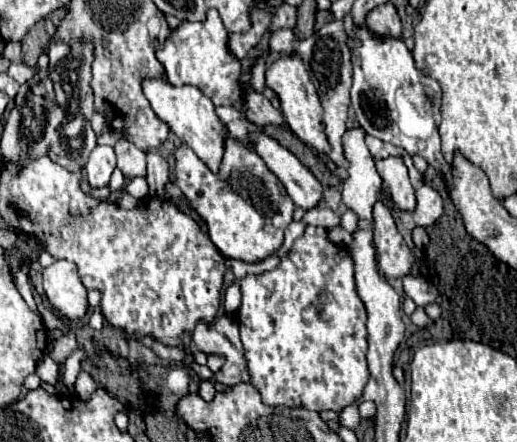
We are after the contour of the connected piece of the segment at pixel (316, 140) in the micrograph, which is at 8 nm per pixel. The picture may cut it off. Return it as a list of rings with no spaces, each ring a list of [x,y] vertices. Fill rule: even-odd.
[[[282,56],[278,58],[268,70],[266,70],[266,86],[272,88],[280,102],[282,102],[282,112],[286,118],[286,124],[290,130],[304,140],[310,148],[328,154],[330,144],[326,142],[326,132],[324,132],[324,122],[322,122],[322,104],[318,98],[318,92],[314,90],[314,84],[310,82],[310,74],[304,66],[304,62],[298,56]]]

